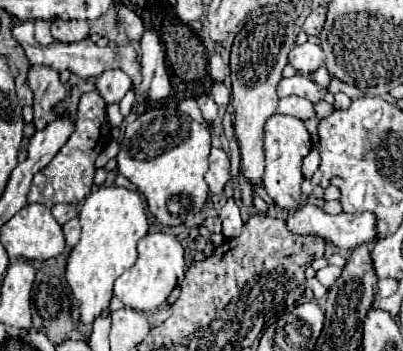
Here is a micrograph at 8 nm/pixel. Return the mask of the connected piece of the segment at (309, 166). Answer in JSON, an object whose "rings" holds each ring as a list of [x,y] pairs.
{"rings":[[[313,148],[313,150],[303,158],[303,174],[305,174],[305,178],[311,178],[313,172],[317,170],[317,166],[319,166],[319,152],[317,152],[317,148]]]}

